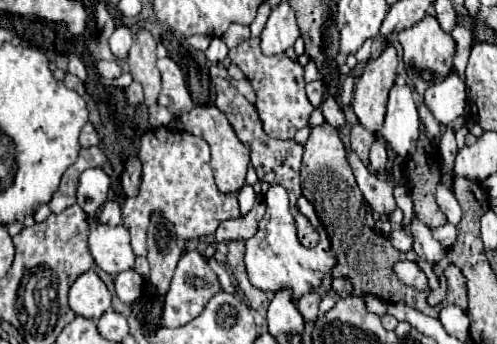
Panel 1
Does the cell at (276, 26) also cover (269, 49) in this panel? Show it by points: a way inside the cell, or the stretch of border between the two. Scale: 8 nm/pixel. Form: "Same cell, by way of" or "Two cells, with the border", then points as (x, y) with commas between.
Same cell, by way of (270, 38)

